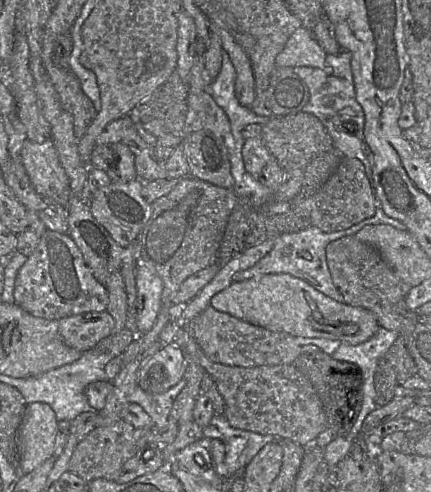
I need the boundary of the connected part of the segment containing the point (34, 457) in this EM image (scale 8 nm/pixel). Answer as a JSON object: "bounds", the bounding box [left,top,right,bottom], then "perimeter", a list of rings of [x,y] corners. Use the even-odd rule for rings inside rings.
{"bounds":[17,404,58,474],"perimeter":[[[27,404],[17,435],[18,469],[21,474],[35,470],[54,456],[58,420],[50,405]]]}

